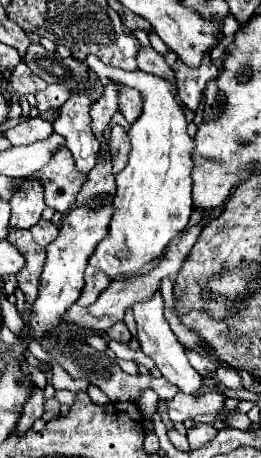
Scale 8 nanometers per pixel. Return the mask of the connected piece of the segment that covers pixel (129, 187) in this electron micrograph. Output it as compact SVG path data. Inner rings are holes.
M88 56L86 64L100 76L100 82L116 80L120 84L132 86L142 96L142 114L130 126L128 136L132 142L132 152L126 168L116 174L116 194L114 194L114 216L110 222L108 236L98 244L90 256L90 266L104 270L110 278L124 272L136 272L156 256L178 236L192 214L192 170L194 170L194 150L196 142L188 134L188 122L184 118L182 106L174 96L174 82L134 70L118 70L102 64L96 56Z

